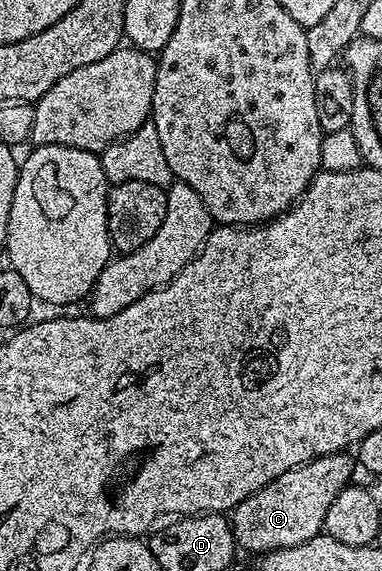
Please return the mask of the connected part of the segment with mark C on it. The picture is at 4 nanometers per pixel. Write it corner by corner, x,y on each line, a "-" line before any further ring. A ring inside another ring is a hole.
348,452
323,455
291,471
283,471
279,479
255,491
231,511
233,537
238,546
249,553
264,555
287,547
299,547
307,539
324,530
327,511
331,503
354,480
355,461

